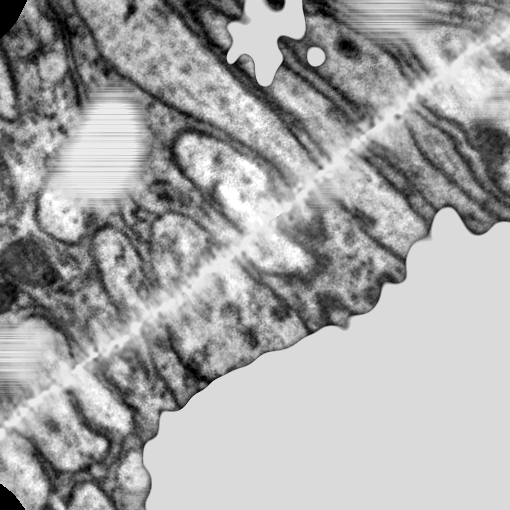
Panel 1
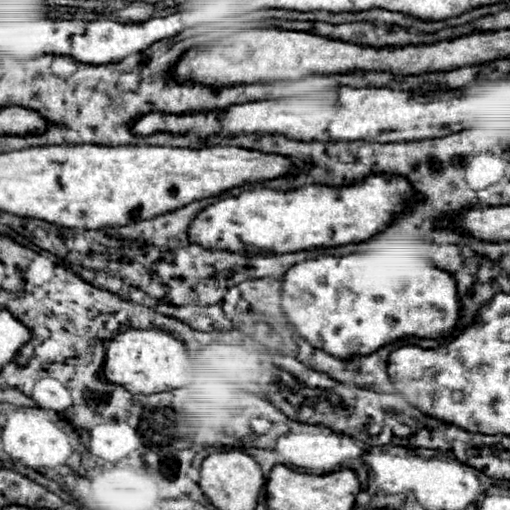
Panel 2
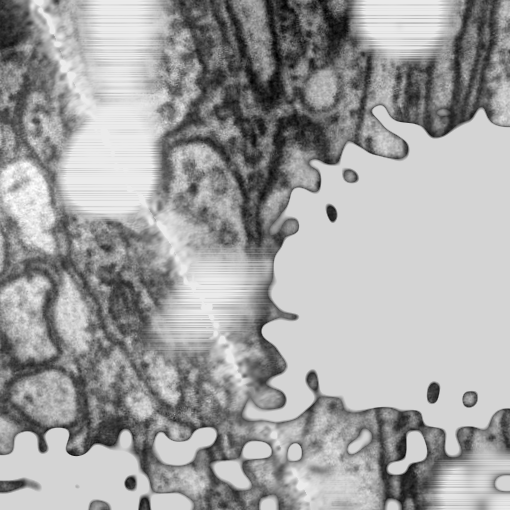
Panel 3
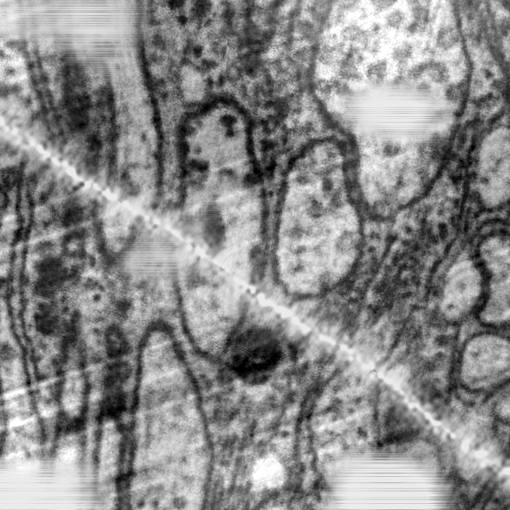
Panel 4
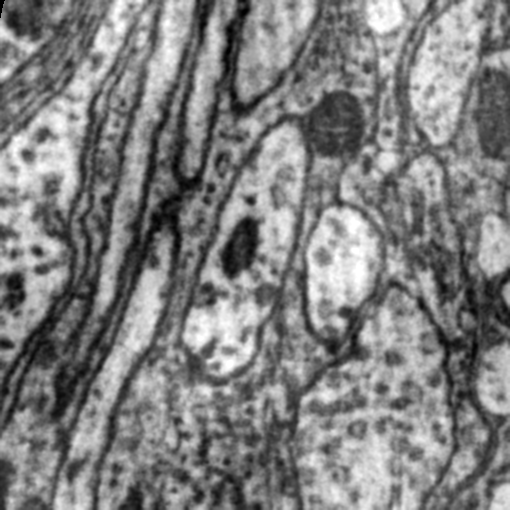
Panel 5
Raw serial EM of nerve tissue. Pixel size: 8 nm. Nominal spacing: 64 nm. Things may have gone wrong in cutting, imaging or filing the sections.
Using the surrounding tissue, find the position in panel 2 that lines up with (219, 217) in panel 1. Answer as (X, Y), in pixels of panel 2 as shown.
(264, 259)

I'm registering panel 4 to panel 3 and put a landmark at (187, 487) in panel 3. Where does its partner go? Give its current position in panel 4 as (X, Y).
(336, 443)

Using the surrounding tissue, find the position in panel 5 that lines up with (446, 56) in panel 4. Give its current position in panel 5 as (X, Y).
(421, 469)

